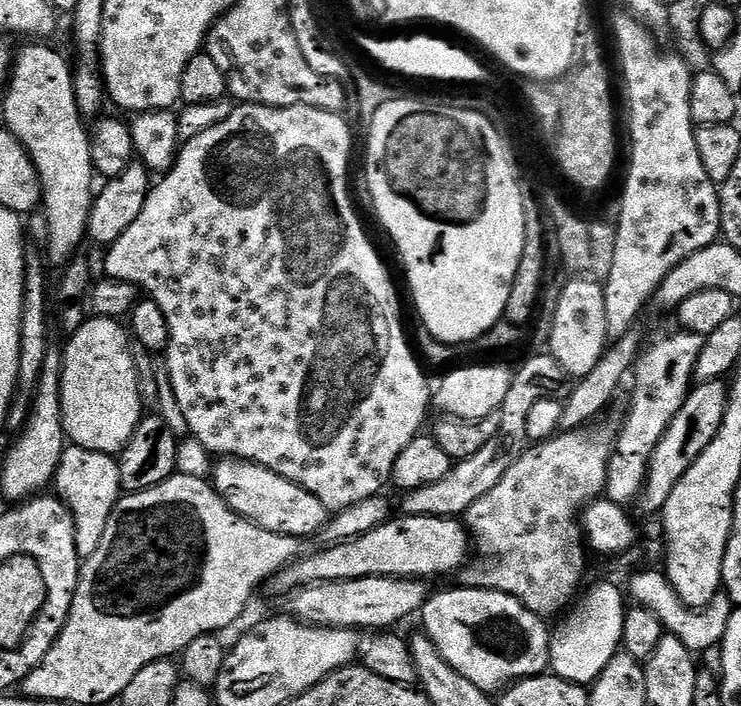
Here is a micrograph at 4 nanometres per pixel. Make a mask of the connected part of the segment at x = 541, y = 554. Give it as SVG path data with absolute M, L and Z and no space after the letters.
M583 426L575 431L561 431L551 440L526 447L502 475L501 481L470 506L466 513L466 527L474 537L475 547L477 544L482 555L493 556L496 560L480 560L476 565L465 567L458 576L461 585L508 592L541 618L559 617L577 599L576 590L586 568L587 554L579 520L582 509L608 487L608 460L614 447L613 441L604 440L602 433L588 430Z

